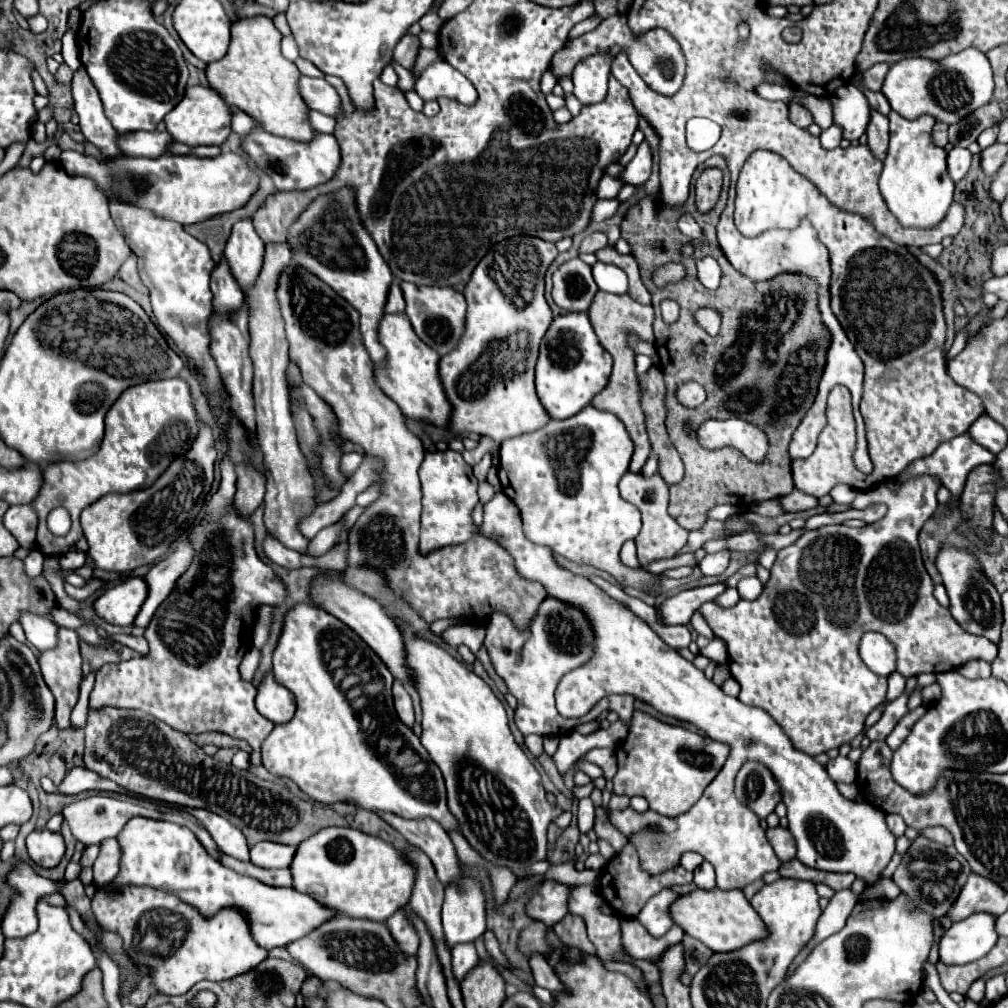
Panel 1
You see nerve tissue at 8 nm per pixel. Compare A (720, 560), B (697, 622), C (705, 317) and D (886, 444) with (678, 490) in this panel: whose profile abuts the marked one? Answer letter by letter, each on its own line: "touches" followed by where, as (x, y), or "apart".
A: apart
B: apart
C: touches (703, 327)
D: touches (792, 473)

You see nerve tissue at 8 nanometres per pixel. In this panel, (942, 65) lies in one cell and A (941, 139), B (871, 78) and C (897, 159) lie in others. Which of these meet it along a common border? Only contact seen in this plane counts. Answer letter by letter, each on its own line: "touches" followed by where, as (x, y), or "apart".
A: touches (942, 122)
B: touches (884, 77)
C: touches (914, 118)

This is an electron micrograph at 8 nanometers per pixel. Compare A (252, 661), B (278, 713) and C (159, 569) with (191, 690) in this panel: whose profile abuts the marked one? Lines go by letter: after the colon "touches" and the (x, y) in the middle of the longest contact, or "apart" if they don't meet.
A: touches (238, 669)
B: touches (259, 712)
C: touches (175, 580)

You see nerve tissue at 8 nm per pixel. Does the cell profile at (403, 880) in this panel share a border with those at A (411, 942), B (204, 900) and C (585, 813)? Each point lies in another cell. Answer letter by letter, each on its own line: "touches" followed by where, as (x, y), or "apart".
A: touches (391, 915)
B: touches (314, 899)
C: apart

